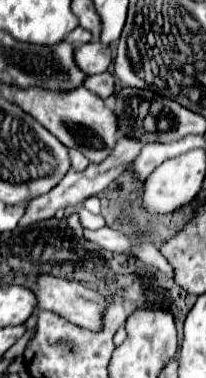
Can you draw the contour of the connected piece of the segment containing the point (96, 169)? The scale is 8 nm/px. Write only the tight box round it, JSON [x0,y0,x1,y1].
[18,139,142,227]

